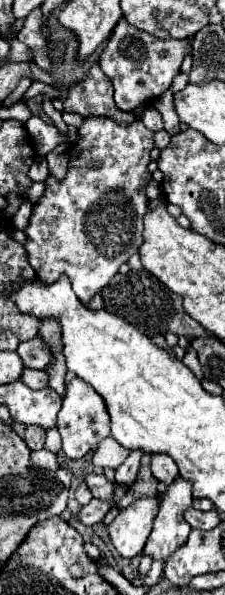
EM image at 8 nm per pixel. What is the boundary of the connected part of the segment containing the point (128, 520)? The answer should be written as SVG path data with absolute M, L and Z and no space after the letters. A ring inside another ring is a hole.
M146 497L134 501L126 509L120 509L118 517L108 525L110 541L124 559L132 559L142 553L156 513L158 499Z

